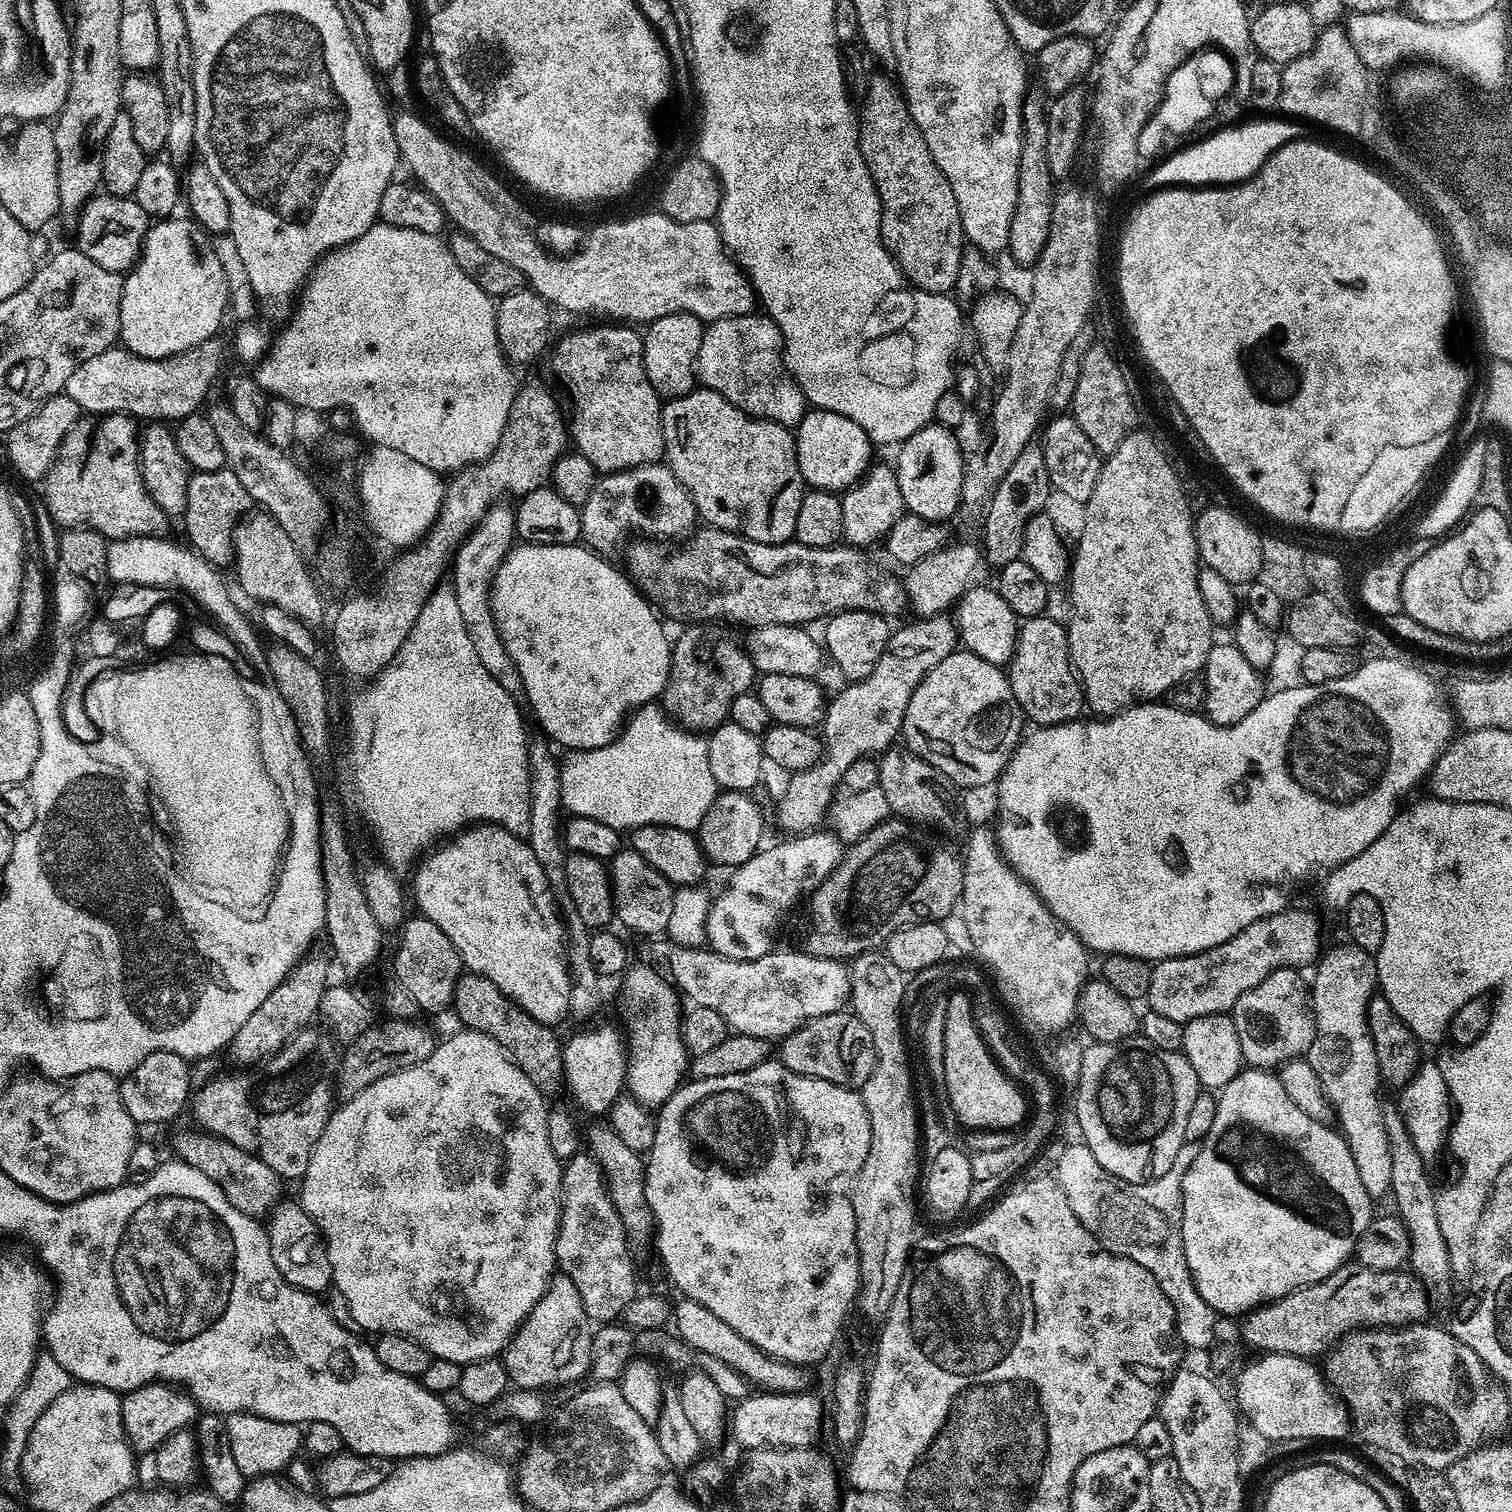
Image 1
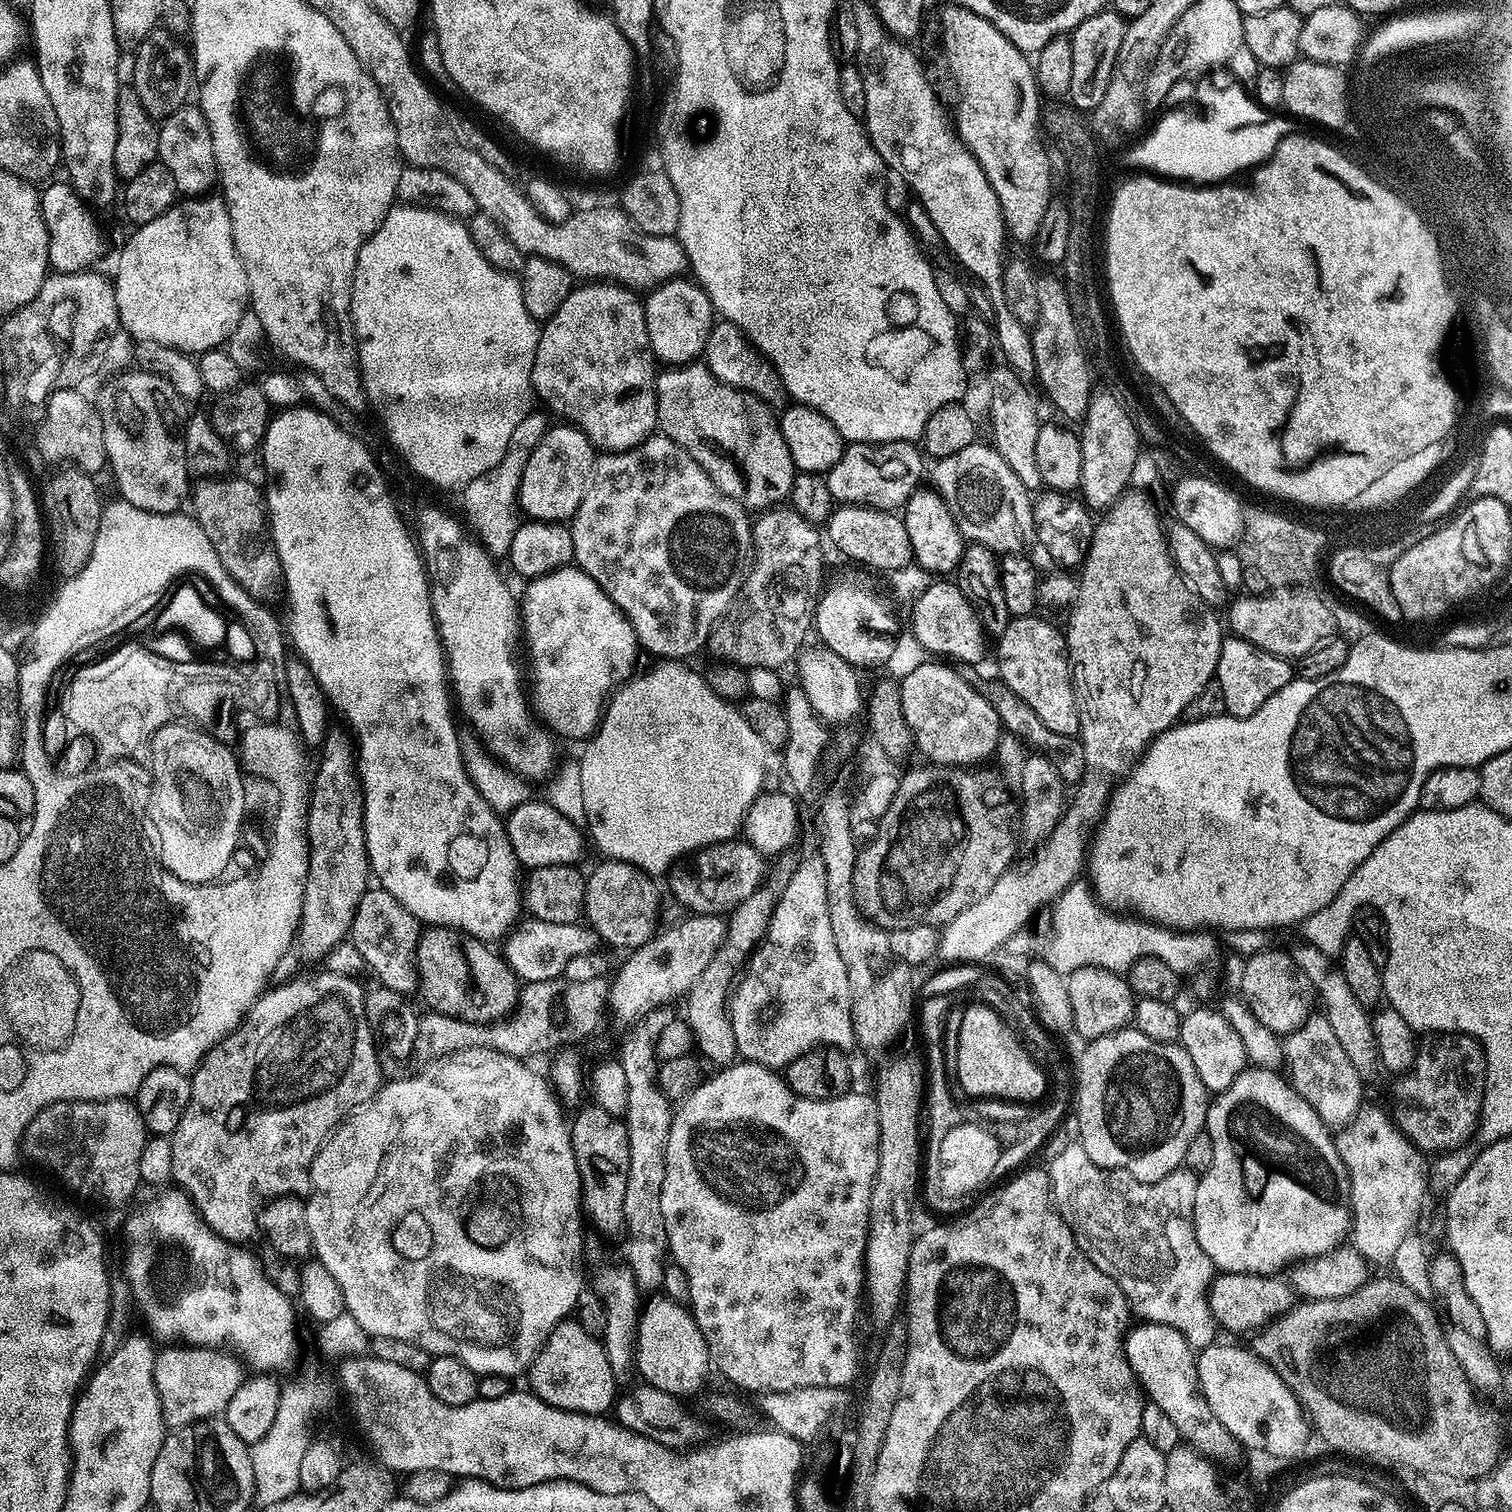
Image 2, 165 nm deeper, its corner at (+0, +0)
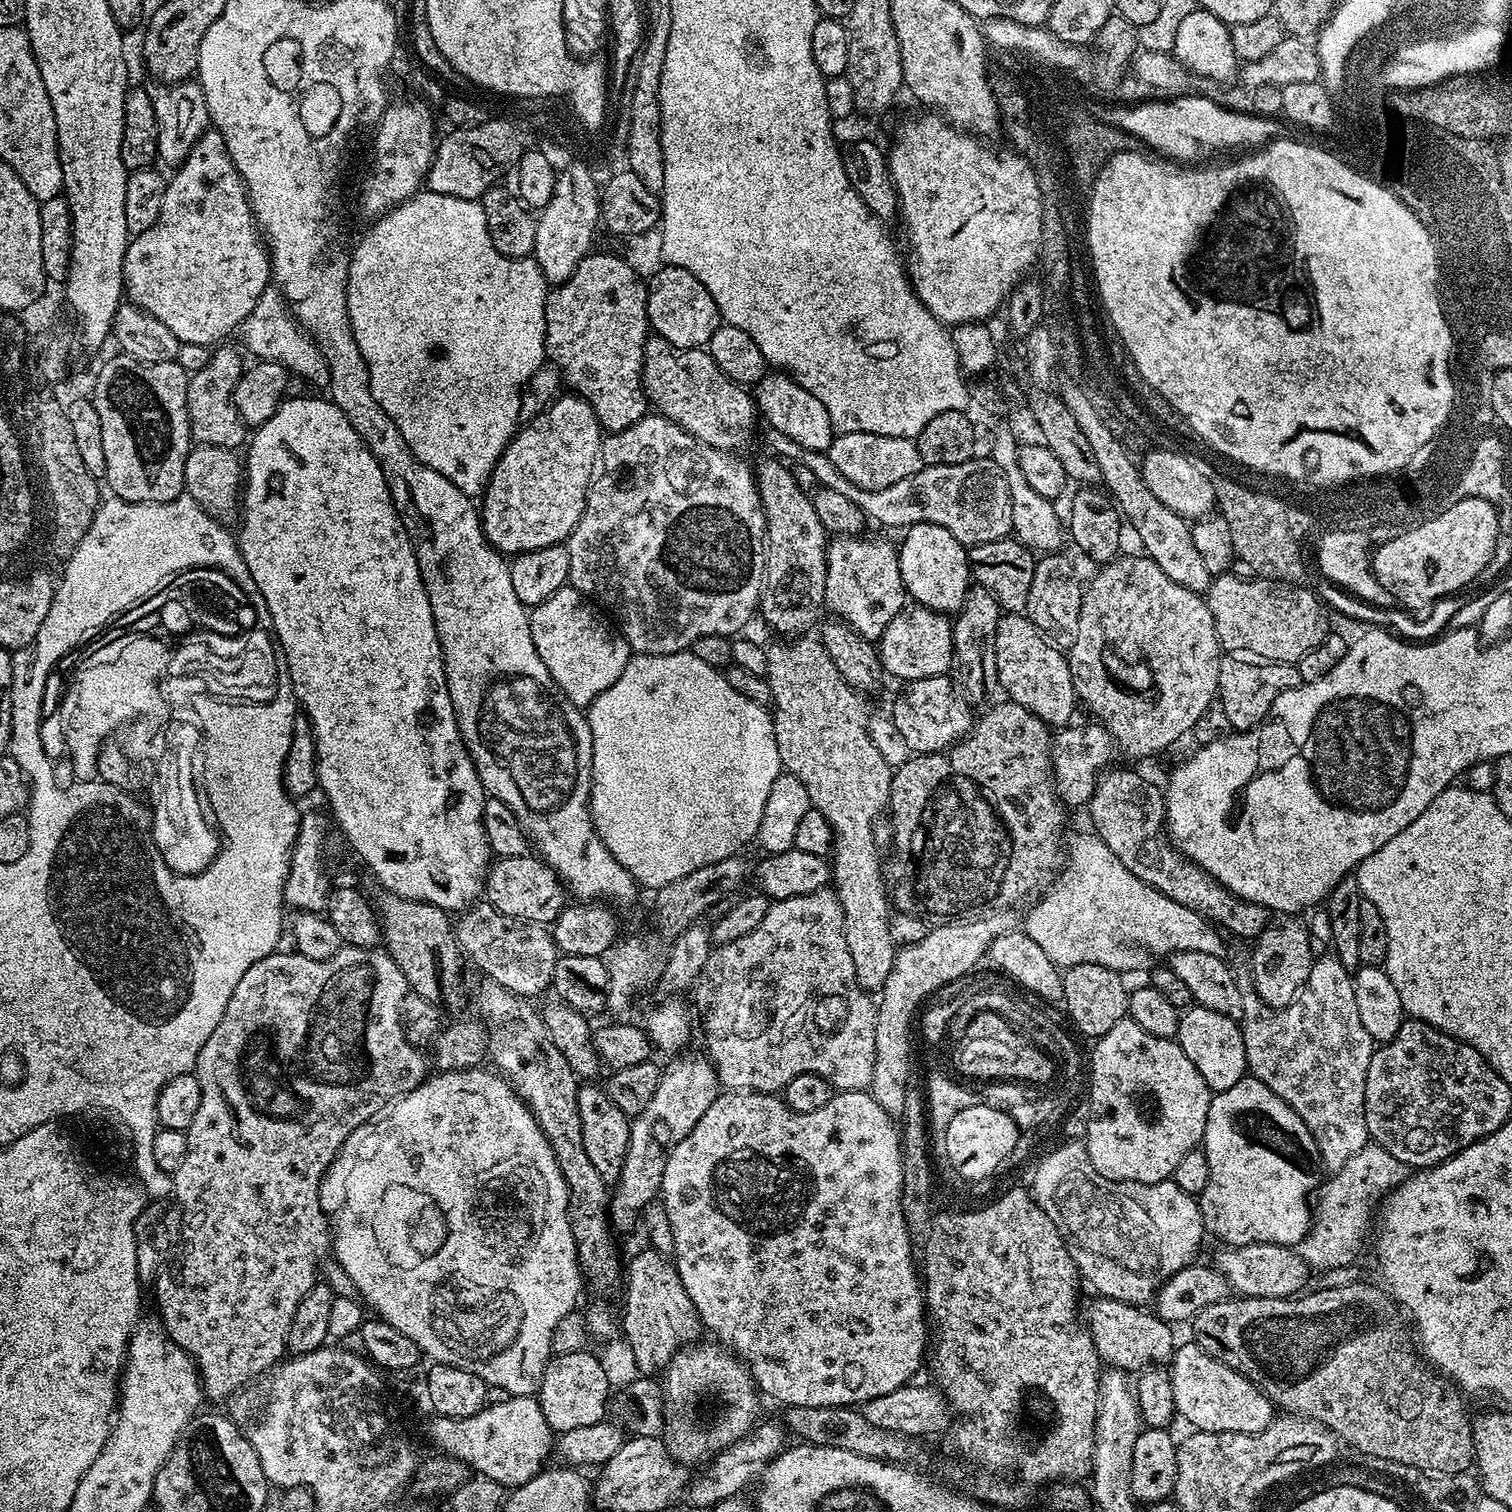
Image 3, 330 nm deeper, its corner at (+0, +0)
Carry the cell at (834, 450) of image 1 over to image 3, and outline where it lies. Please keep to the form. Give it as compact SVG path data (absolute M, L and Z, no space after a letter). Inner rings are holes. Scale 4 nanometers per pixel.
M768 370L760 383L755 385L754 399L759 415L768 428L786 434L806 450L827 453L834 435L830 414L826 414L826 406L822 406L822 402L818 402L810 390L802 390L802 386L798 386L798 382L783 371Z

